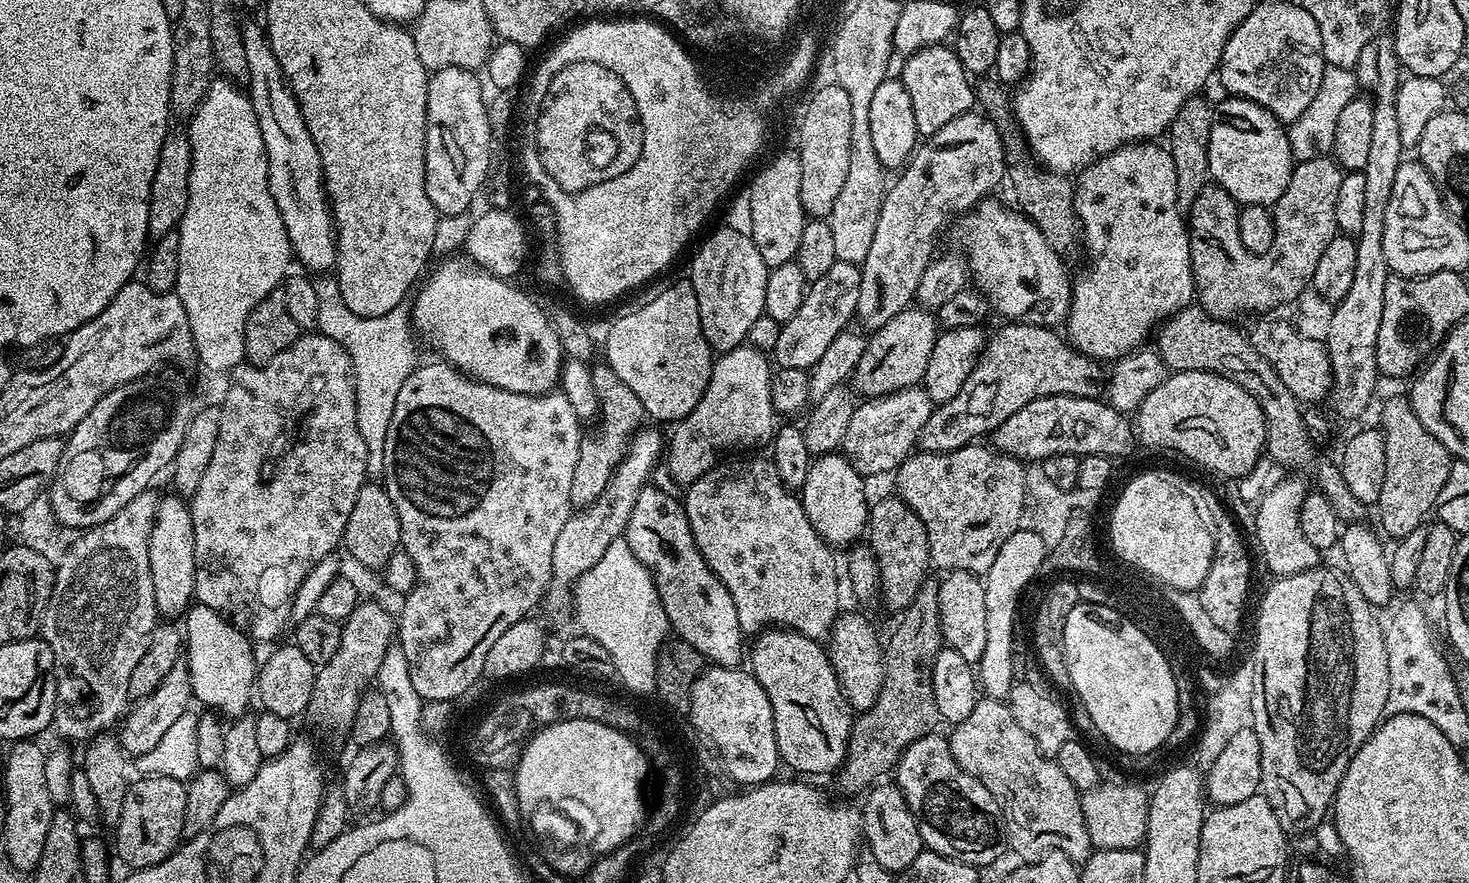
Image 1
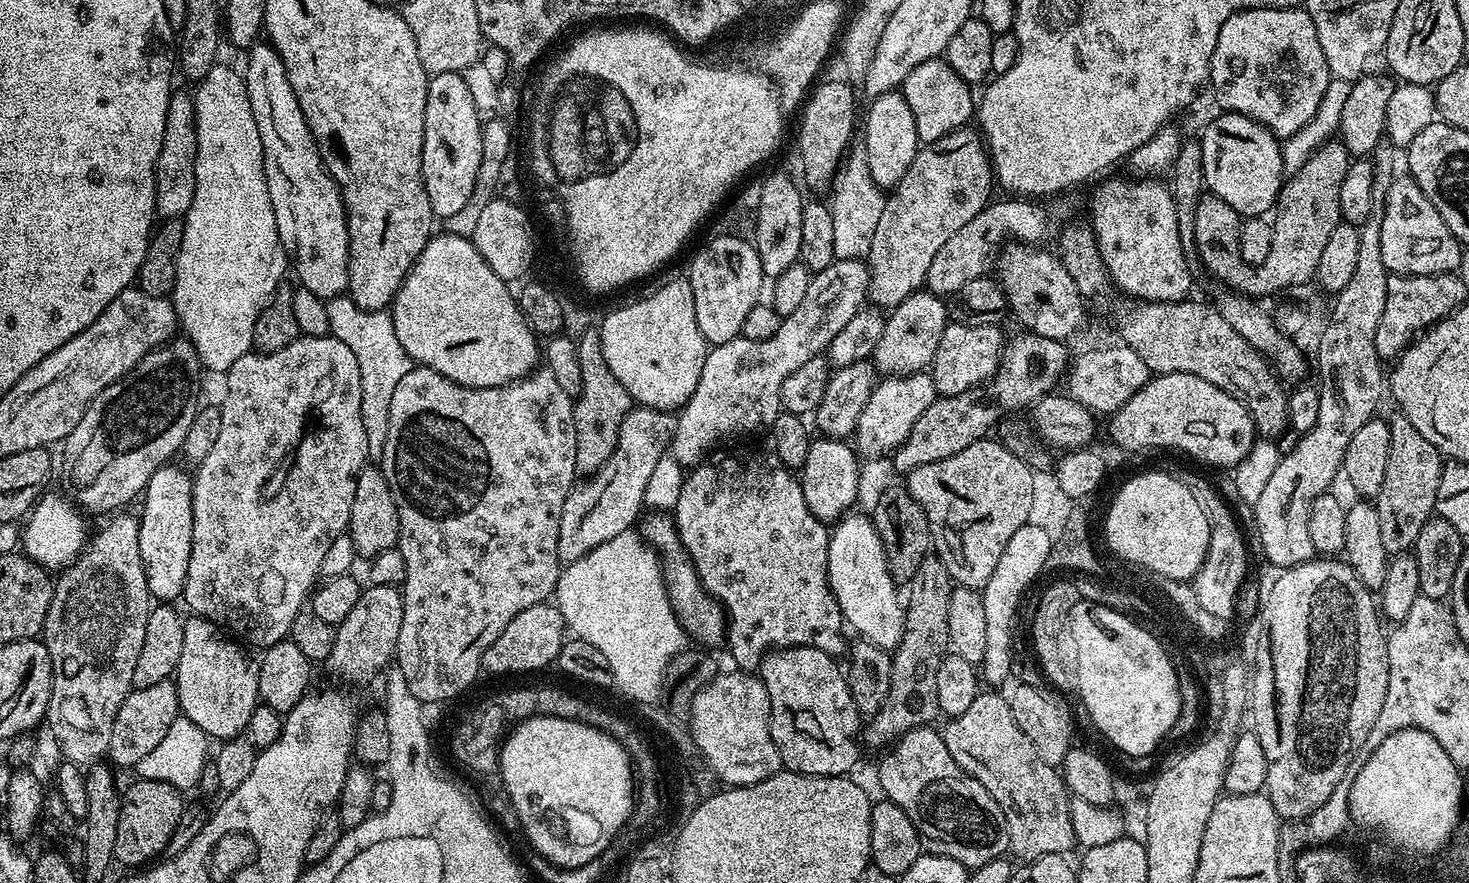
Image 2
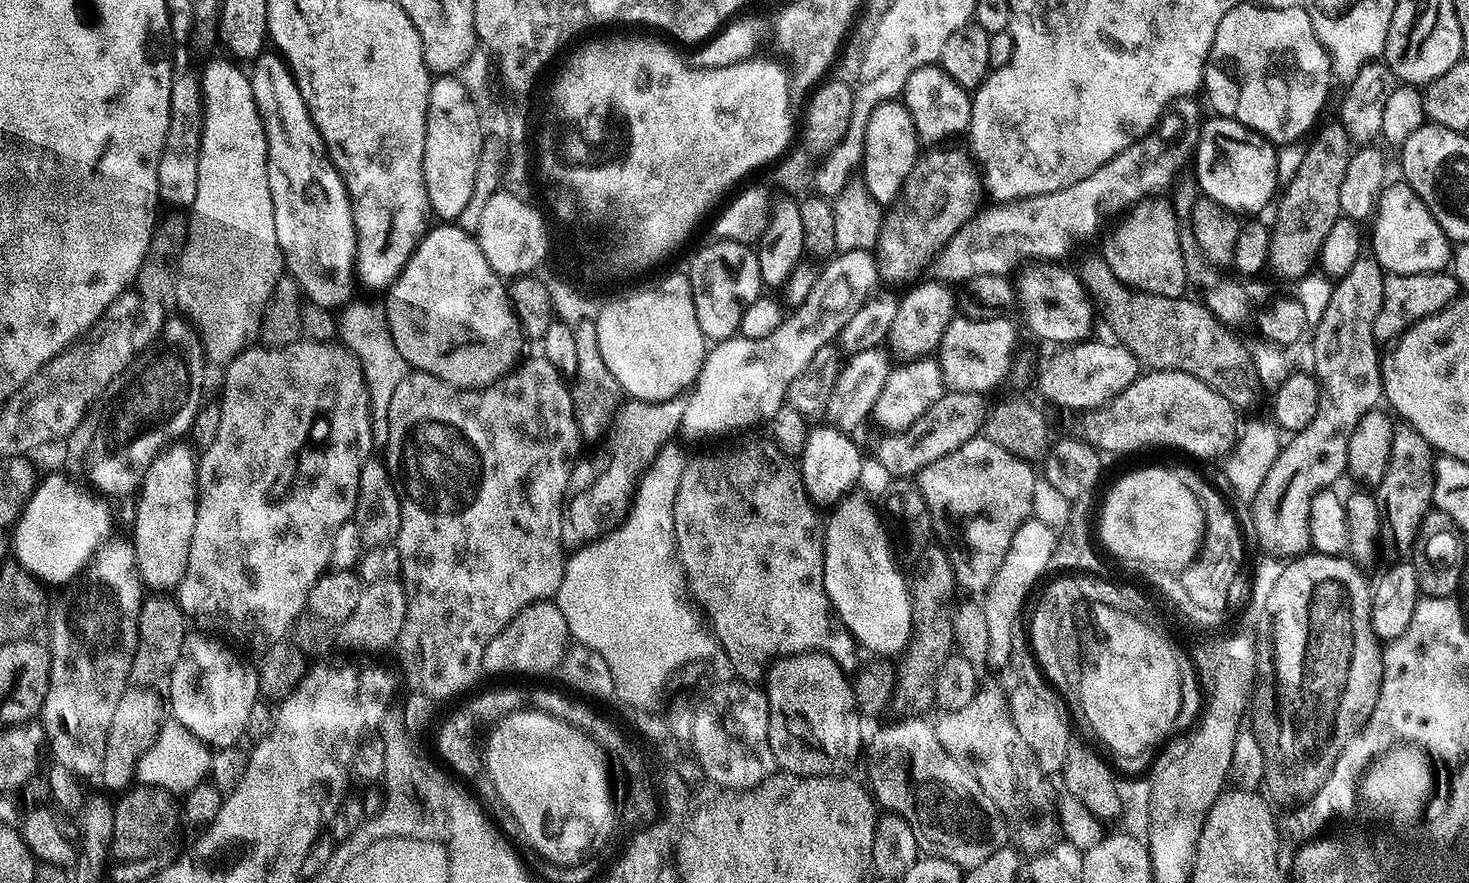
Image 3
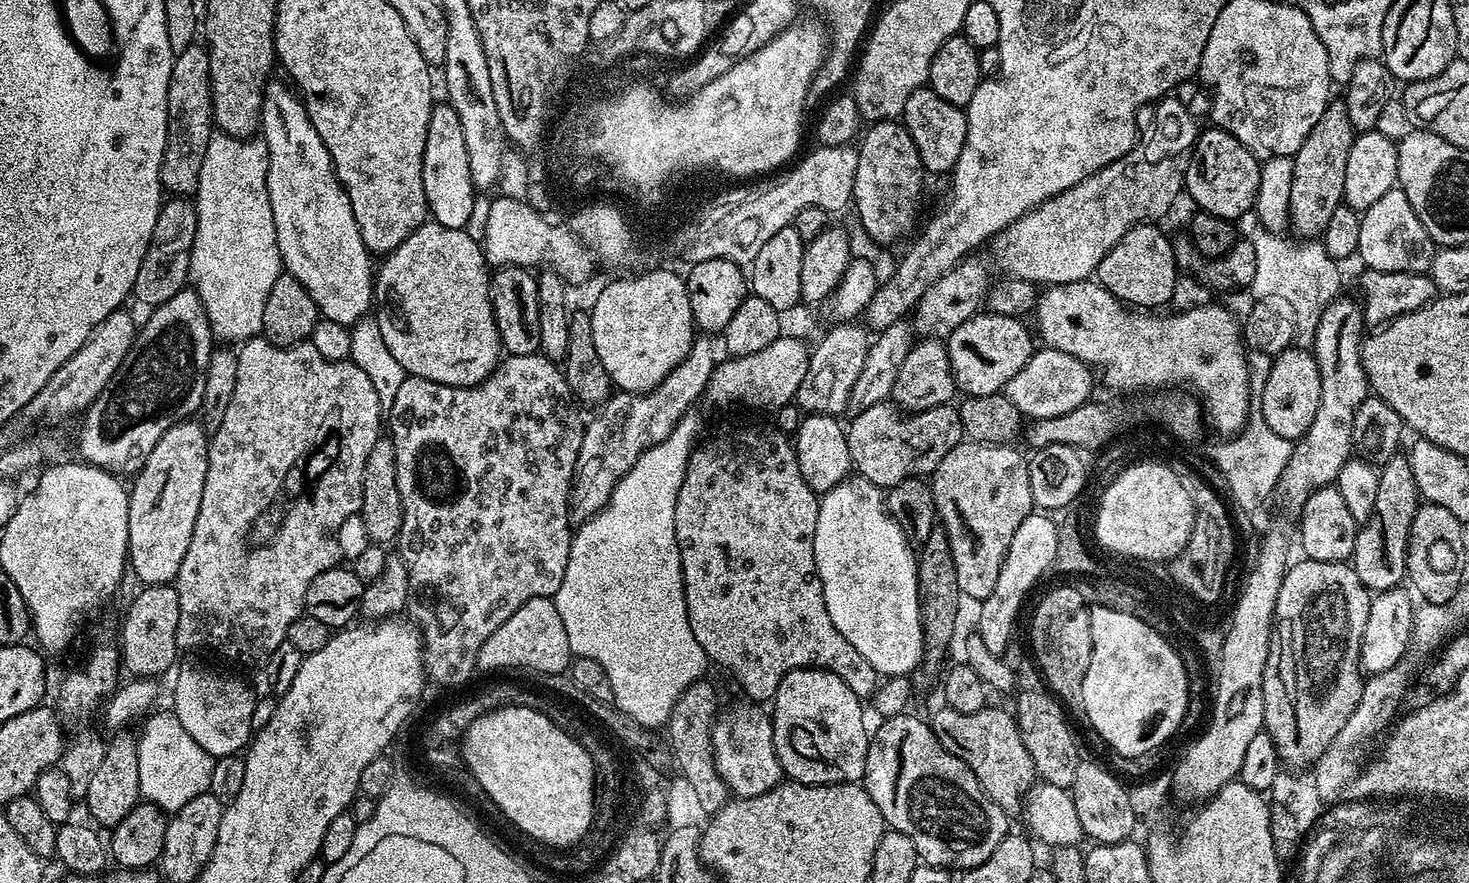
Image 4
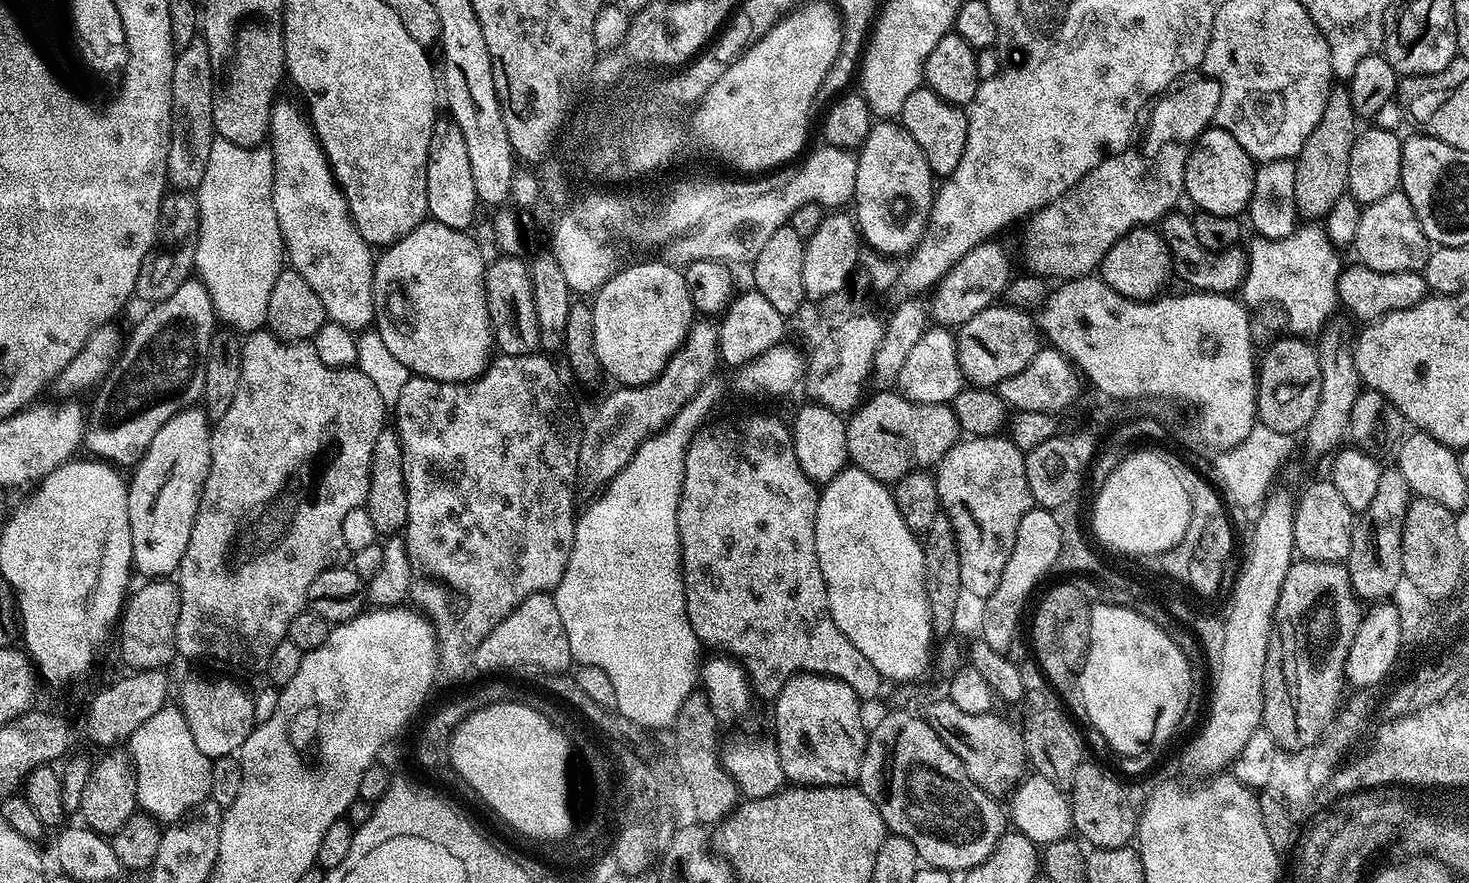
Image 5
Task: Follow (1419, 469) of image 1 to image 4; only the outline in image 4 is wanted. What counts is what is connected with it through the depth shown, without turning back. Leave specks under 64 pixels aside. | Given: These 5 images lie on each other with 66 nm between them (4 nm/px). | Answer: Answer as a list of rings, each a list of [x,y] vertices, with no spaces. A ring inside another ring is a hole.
[[[1404,454],[1392,456],[1390,462],[1379,469],[1379,473],[1380,481],[1374,520],[1380,523],[1380,548],[1384,551],[1384,560],[1356,558],[1351,561],[1352,569],[1356,571],[1364,587],[1373,593],[1385,592],[1397,587],[1405,579],[1410,522],[1414,522],[1414,514],[1422,503],[1420,490],[1416,485],[1413,461],[1407,460]]]

